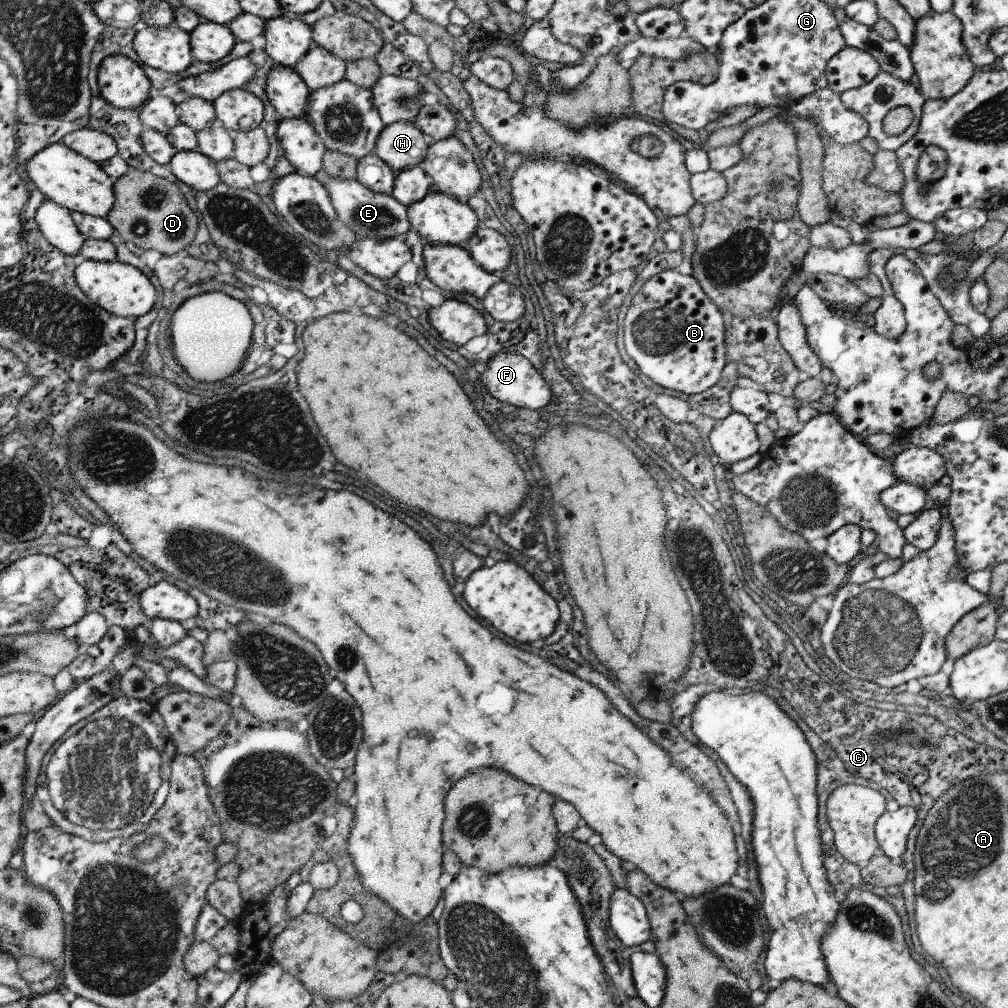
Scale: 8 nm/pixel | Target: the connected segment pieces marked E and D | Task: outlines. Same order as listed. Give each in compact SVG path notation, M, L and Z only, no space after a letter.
M322 171L317 175L324 188L330 193L332 206L337 216L348 225L356 236L387 239L402 238L411 229L407 207L391 194L375 193L356 179L337 179Z
M129 167L129 171L114 184L115 202L107 219L118 230L122 241L134 242L144 250L154 249L170 256L192 244L198 220L186 204L186 197L176 183L156 176L155 173Z

